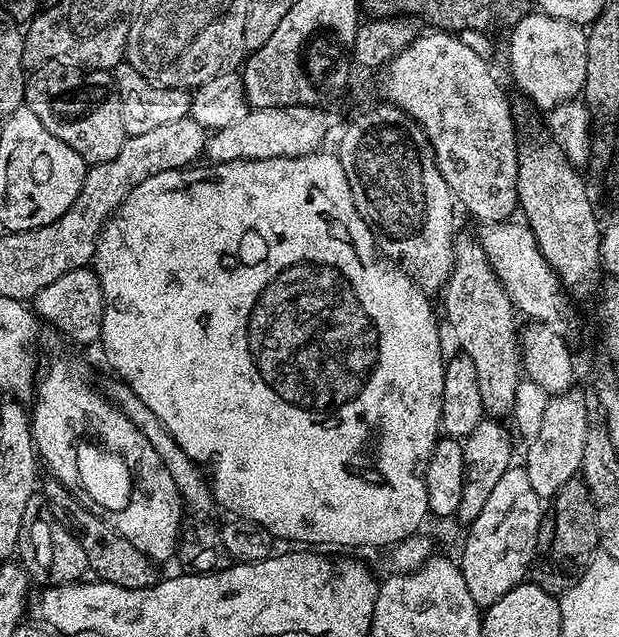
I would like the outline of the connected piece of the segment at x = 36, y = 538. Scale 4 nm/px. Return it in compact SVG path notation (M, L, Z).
M42 492L33 493L26 504L25 515L20 527L17 557L28 578L36 581L36 586L74 585L88 576L85 547L77 543L75 536L53 515L51 505Z

